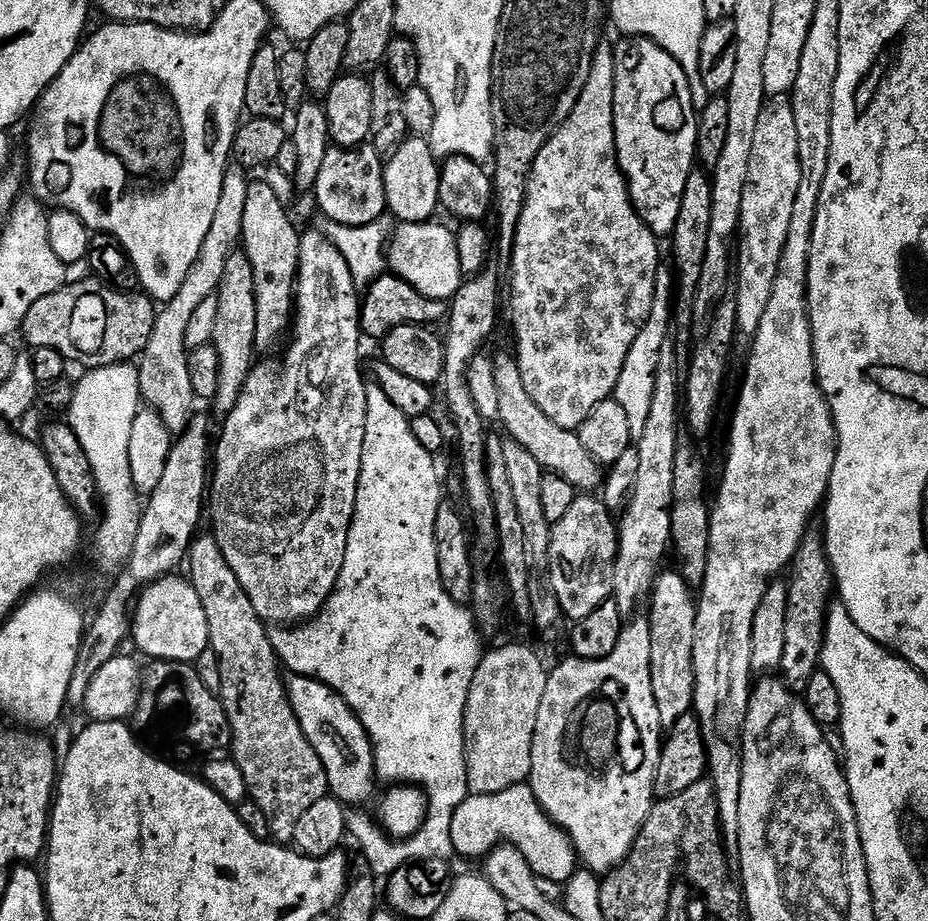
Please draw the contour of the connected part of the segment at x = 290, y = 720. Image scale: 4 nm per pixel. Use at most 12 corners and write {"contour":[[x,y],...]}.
{"contour":[[211,534],[188,547],[231,759],[271,839],[329,795],[269,629]]}

